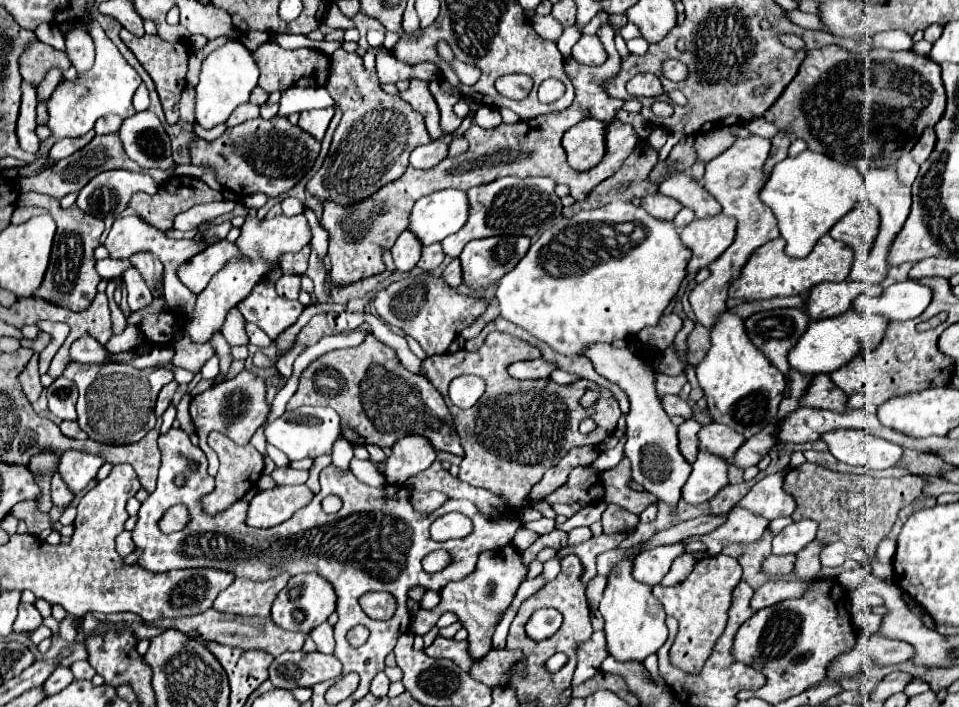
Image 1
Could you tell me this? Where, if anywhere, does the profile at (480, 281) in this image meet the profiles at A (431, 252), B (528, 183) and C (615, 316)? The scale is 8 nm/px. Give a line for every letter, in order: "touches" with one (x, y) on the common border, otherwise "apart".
A: apart
B: touches (492, 236)
C: touches (518, 262)

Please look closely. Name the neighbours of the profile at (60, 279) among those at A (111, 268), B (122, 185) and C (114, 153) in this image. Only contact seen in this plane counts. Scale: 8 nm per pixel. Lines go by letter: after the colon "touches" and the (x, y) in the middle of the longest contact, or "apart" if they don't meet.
A: touches (97, 271)
B: touches (88, 212)
C: touches (41, 193)

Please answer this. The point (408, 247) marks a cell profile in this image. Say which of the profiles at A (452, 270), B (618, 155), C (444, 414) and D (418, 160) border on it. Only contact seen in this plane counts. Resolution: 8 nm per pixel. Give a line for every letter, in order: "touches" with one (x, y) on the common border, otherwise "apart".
A: apart
B: touches (397, 238)
C: apart
D: apart

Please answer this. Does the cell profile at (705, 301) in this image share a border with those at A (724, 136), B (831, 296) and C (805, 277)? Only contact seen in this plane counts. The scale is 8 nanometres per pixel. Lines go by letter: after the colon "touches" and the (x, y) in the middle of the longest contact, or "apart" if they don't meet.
A: touches (721, 152)
B: apart
C: touches (746, 262)

